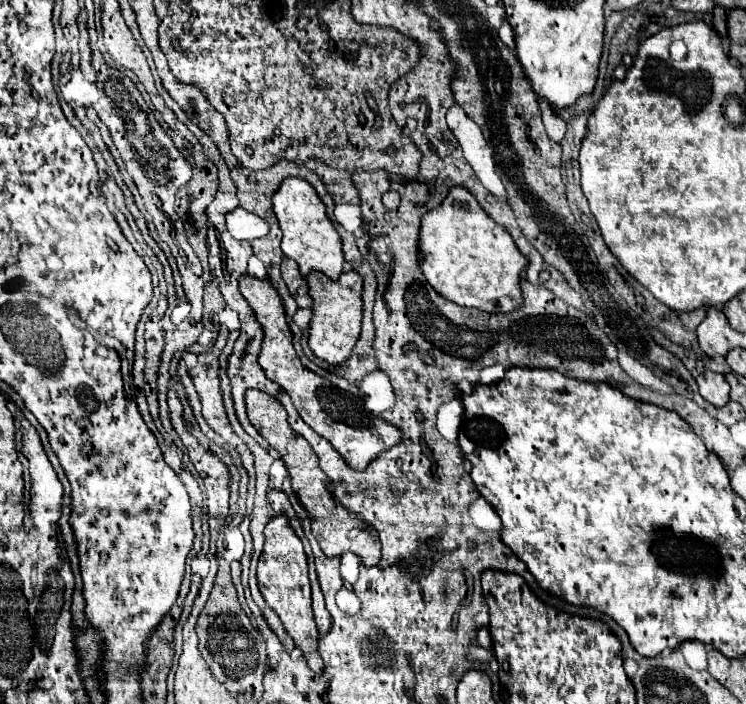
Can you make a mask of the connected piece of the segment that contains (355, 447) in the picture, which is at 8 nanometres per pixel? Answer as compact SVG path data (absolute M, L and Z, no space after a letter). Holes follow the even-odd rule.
M242 275L242 279L238 279L238 281L240 281L238 287L240 287L242 297L252 307L252 311L254 311L254 315L256 315L256 319L264 331L262 351L258 355L258 363L260 363L262 371L266 373L266 377L270 377L270 381L278 383L290 395L292 403L298 409L304 423L308 427L312 427L318 435L322 435L326 441L330 441L336 447L336 451L342 455L346 465L356 469L356 471L364 471L366 465L374 457L378 457L382 451L400 443L400 431L396 427L388 425L386 421L382 421L380 417L376 417L376 415L372 417L364 409L360 399L358 399L358 407L356 407L354 395L334 387L328 379L318 377L316 373L302 367L302 363L298 361L298 357L294 353L292 333L288 327L286 311L284 311L282 299L276 293L274 285L266 279L262 281L262 279L256 279L252 275ZM378 437L394 437L394 439L378 439Z

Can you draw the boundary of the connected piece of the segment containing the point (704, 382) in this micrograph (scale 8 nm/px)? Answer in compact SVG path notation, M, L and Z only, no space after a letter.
M702 373L696 377L696 383L700 387L700 395L712 403L714 407L724 407L728 403L728 393L730 393L730 385L726 383L722 373Z

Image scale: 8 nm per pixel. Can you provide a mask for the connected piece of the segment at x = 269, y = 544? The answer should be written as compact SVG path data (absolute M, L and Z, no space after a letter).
M274 515L266 525L266 541L264 551L258 561L258 587L264 595L268 607L280 617L286 633L294 639L296 647L302 649L308 667L314 673L322 673L324 663L318 655L318 629L312 615L312 601L310 601L310 581L308 581L308 563L302 549L300 539L294 535L292 527L288 525L286 515Z

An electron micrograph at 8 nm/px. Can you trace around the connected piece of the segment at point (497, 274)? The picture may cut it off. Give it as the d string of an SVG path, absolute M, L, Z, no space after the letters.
M454 187L446 195L446 199L432 211L428 211L422 217L422 227L420 227L420 253L422 253L422 263L420 271L424 279L434 287L436 293L440 293L444 299L462 305L462 307L476 307L488 313L506 313L514 311L520 307L520 273L526 269L528 261L526 257L518 251L516 243L512 241L510 233L504 231L496 221L492 221L478 201L464 189L464 187Z

